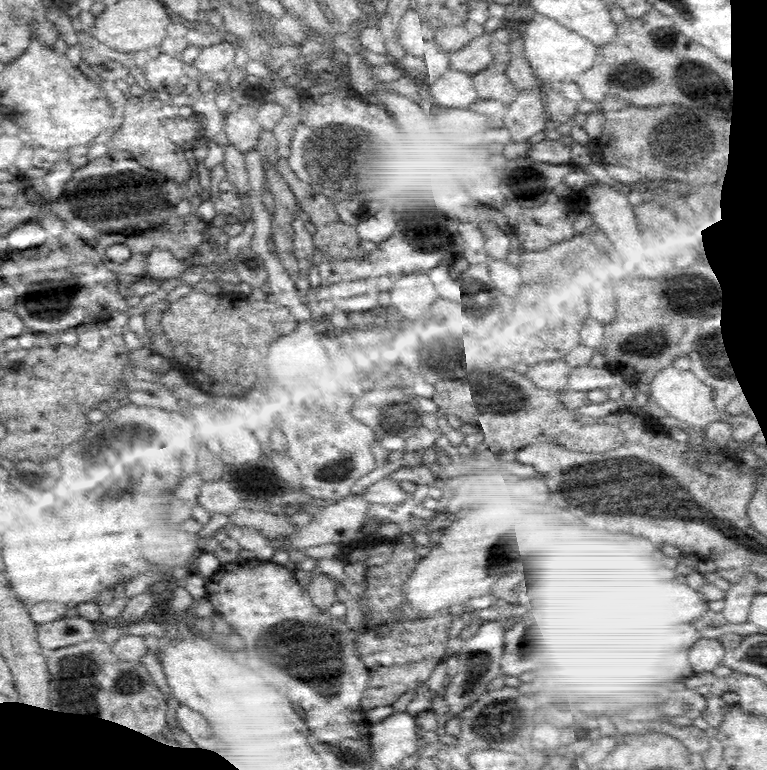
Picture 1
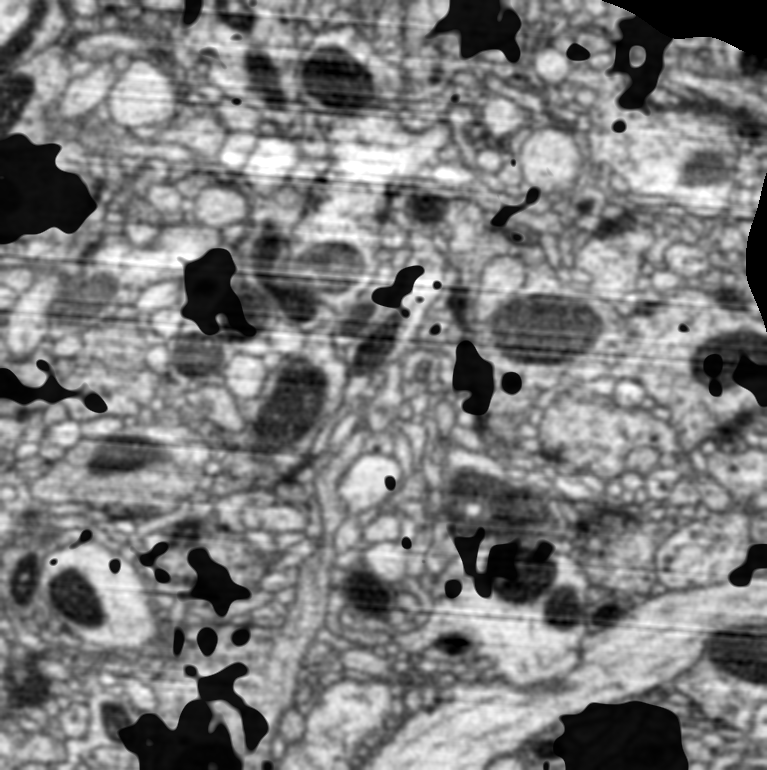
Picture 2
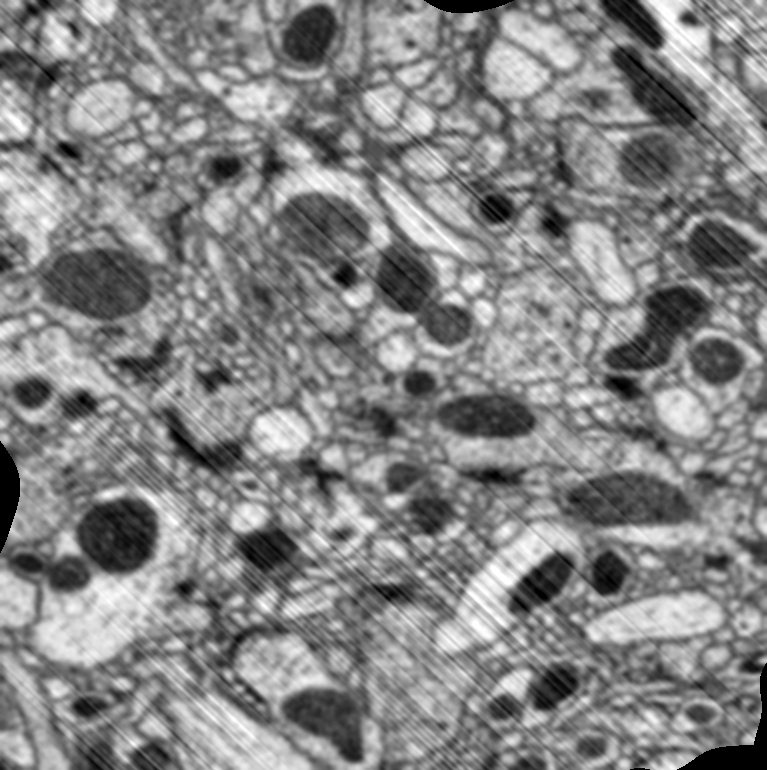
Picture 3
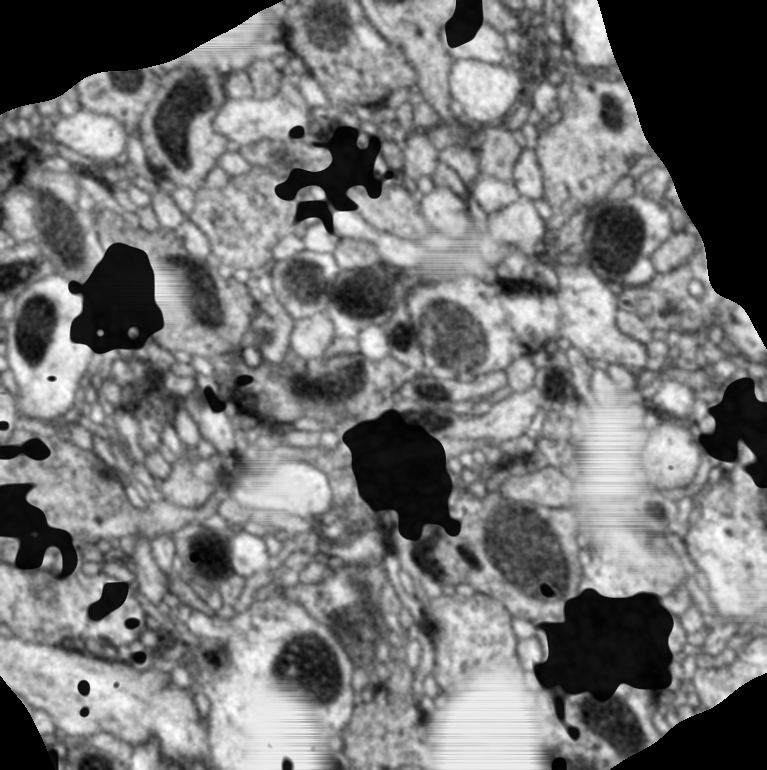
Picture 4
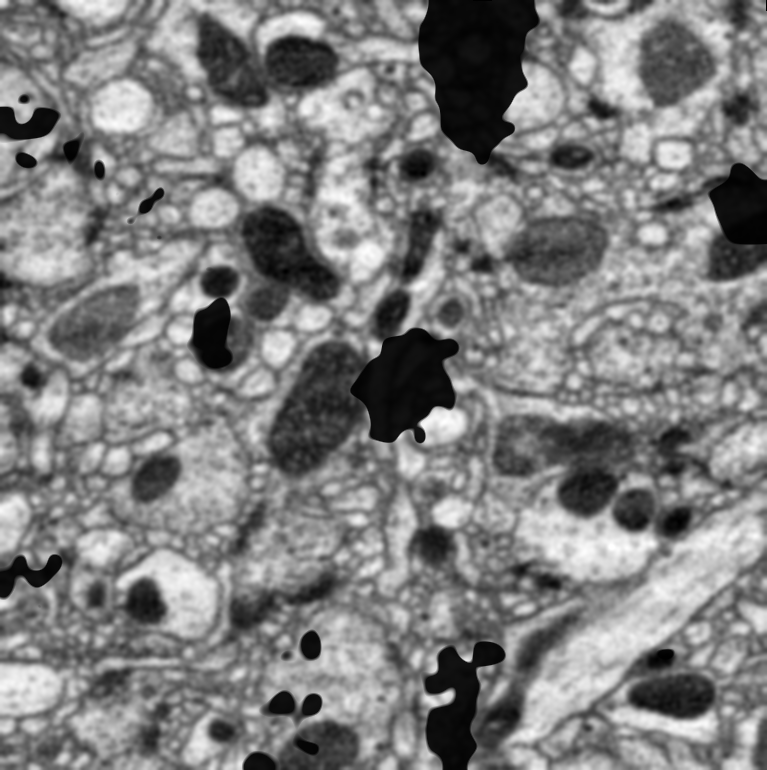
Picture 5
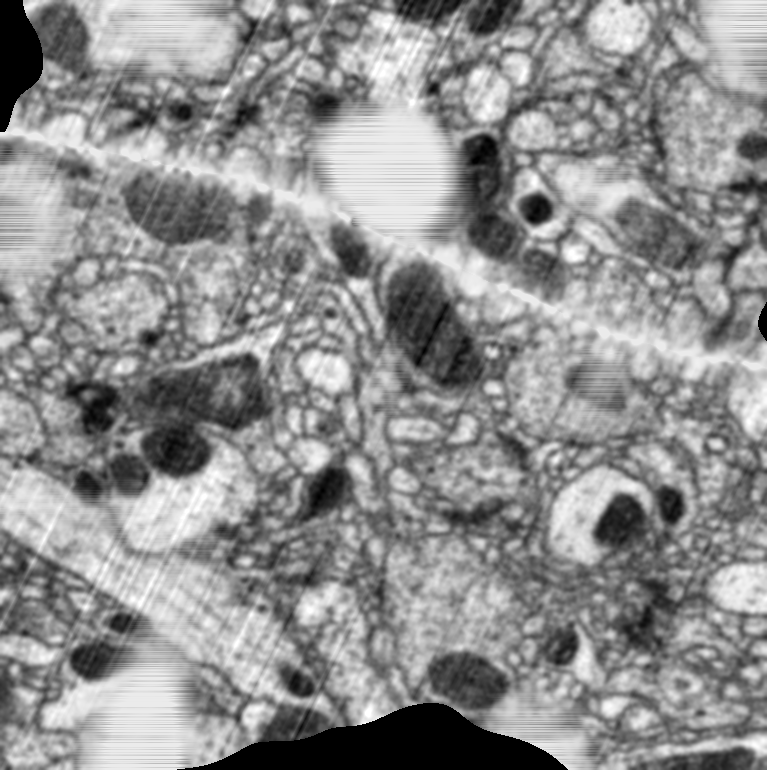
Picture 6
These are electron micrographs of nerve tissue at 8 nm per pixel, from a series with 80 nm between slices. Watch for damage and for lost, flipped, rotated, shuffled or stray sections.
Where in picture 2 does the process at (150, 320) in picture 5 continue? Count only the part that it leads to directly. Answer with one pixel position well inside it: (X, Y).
(167, 293)

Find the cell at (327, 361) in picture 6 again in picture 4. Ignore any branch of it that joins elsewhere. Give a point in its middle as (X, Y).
(301, 490)

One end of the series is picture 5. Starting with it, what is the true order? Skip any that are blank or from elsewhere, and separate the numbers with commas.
5, 6, 2, 4, 3, 1

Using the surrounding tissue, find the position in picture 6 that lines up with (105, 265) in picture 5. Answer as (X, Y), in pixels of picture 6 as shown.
(649, 176)

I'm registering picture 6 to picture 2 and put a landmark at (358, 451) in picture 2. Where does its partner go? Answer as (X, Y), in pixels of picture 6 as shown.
(349, 353)

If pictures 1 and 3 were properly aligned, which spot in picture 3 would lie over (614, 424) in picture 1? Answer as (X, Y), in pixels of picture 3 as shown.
(612, 440)

